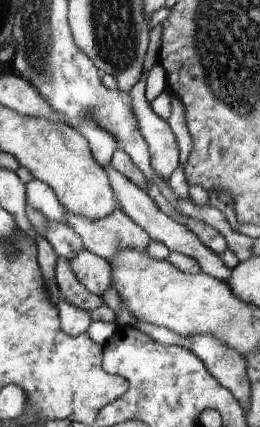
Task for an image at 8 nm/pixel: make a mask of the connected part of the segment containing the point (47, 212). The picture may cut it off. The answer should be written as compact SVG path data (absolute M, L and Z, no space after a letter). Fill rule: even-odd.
M32 179L25 184L27 205L41 212L46 219L66 223L65 210L57 199L55 192L38 179Z

